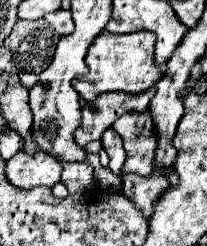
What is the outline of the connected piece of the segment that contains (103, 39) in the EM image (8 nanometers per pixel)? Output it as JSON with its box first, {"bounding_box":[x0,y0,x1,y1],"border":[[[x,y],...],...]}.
{"bounding_box":[73,31,163,101],"border":[[[103,31],[89,47],[85,63],[89,73],[85,77],[73,79],[73,87],[85,101],[93,101],[97,95],[107,91],[125,91],[125,93],[141,93],[153,87],[163,75],[153,59],[155,39],[151,31],[137,31],[125,35],[113,35]]]}

